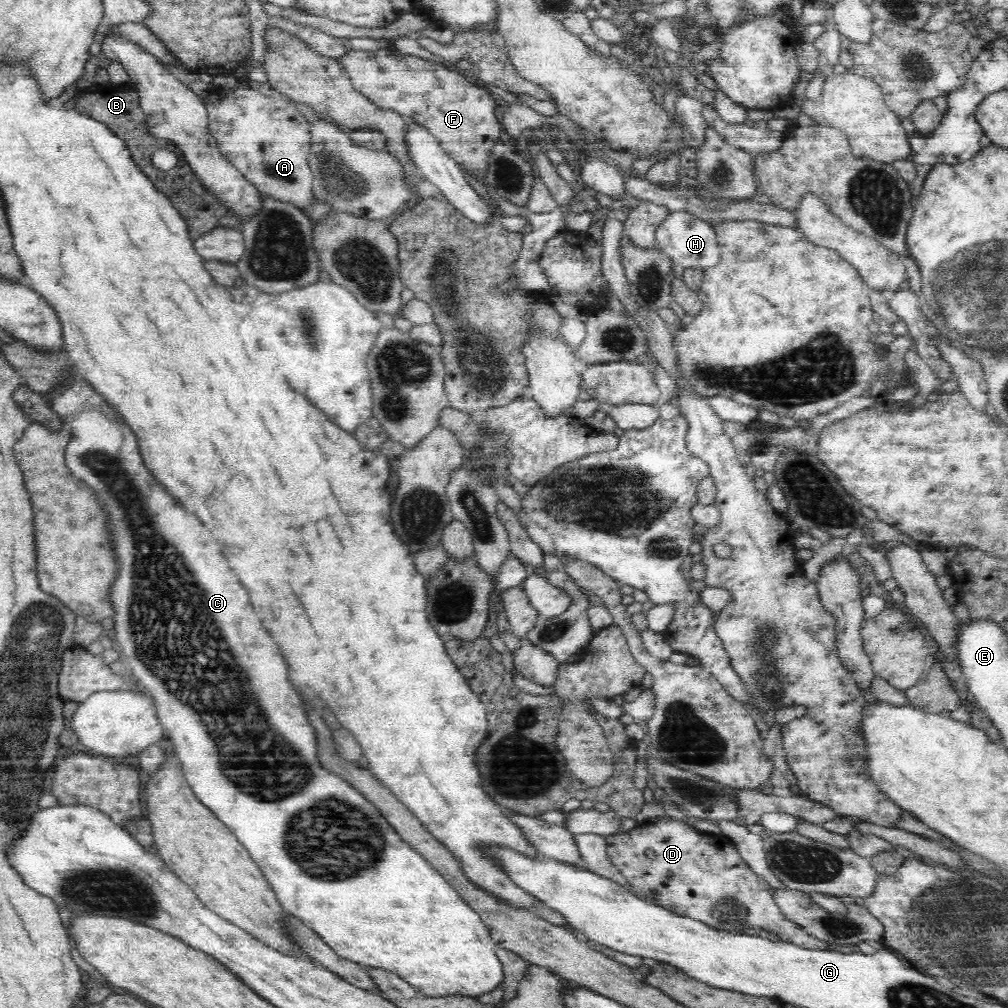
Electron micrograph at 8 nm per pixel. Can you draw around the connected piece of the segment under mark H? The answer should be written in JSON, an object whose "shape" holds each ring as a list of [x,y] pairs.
{"shape":[[[686,210],[669,213],[658,226],[655,239],[663,253],[684,268],[708,269],[720,262],[721,250],[715,227]]]}

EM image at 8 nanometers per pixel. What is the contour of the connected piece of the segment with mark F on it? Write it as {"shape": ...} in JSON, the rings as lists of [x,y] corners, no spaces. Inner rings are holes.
{"shape":[[[388,48],[374,52],[350,51],[346,57],[338,61],[345,68],[356,90],[364,97],[369,98],[376,106],[396,111],[408,120],[428,129],[461,168],[470,170],[477,180],[485,178],[492,147],[496,141],[504,139],[504,130],[499,117],[501,103],[494,95],[441,64],[427,62],[418,56],[402,54],[394,48],[390,51]]]}

